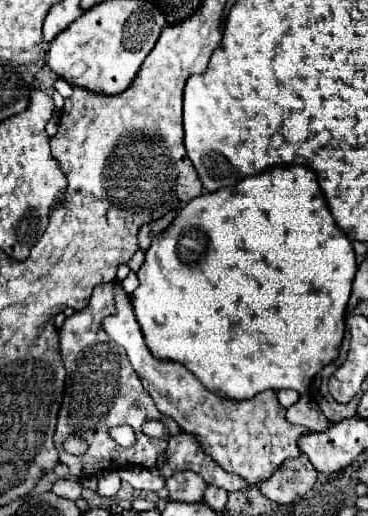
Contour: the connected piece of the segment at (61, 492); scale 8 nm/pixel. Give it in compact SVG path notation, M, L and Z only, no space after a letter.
M58 480L54 486L52 486L52 492L60 498L68 498L68 500L78 500L80 498L80 492L82 492L82 486L74 480Z

